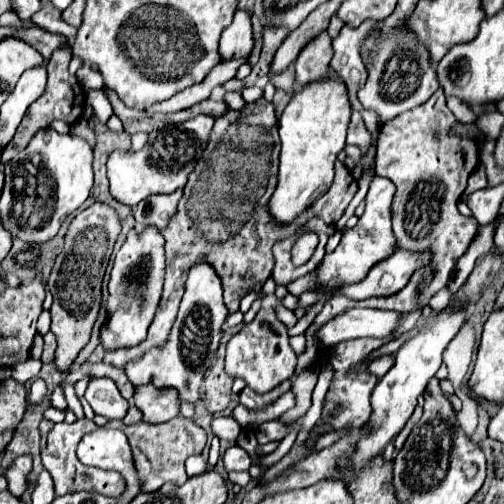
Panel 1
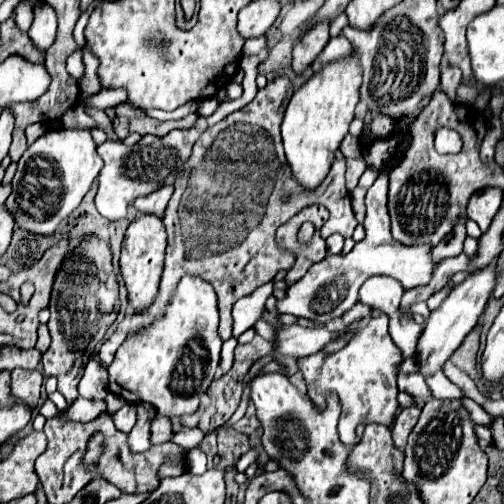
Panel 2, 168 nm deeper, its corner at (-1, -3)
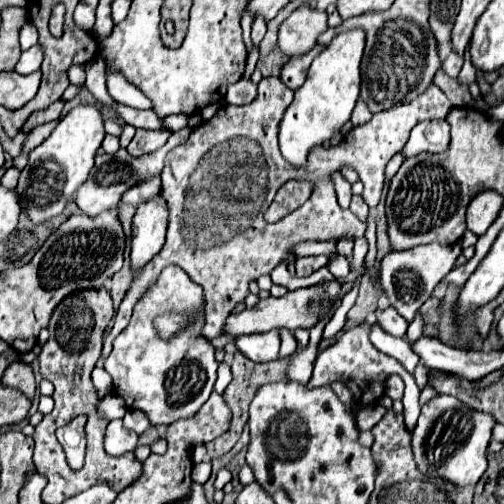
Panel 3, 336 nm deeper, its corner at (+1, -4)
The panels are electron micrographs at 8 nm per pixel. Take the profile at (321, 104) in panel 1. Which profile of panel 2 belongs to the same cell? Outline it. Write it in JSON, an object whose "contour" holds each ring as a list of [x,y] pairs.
{"contour":[[[346,58],[326,64],[318,74],[314,74],[304,86],[300,86],[282,120],[282,140],[288,166],[292,176],[306,190],[314,190],[328,176],[340,142],[348,134],[348,126],[354,118],[354,108],[358,104],[358,88],[362,82],[362,70],[358,58]]]}

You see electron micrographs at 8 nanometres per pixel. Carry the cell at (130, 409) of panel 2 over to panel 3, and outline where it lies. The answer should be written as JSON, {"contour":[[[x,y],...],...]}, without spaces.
{"contour":[[[128,409],[126,415],[124,415],[124,427],[132,429],[132,431],[136,431],[140,435],[150,427],[150,421],[146,419],[146,415],[142,411],[130,411]]]}

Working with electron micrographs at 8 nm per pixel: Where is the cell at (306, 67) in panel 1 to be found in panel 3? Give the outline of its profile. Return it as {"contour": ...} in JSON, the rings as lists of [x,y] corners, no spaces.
{"contour":[[[304,3],[282,21],[278,31],[278,47],[288,57],[304,55],[316,45],[318,35],[326,29],[326,11],[318,11]]]}

